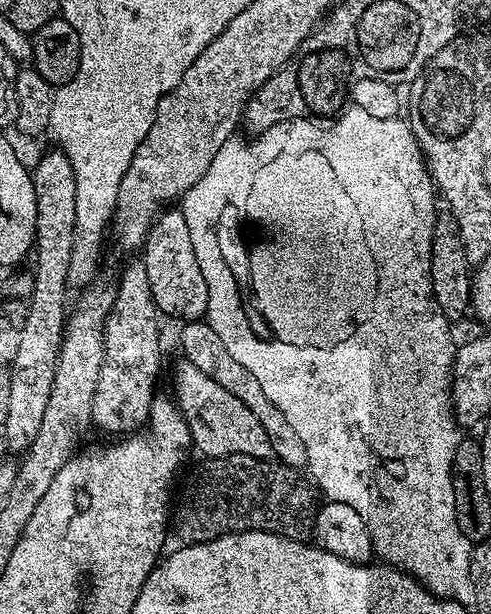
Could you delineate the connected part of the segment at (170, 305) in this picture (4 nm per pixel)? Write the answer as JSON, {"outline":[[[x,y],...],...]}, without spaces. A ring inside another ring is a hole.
{"outline":[[[170,207],[159,213],[158,220],[146,237],[140,263],[148,271],[148,287],[152,287],[152,299],[163,318],[175,317],[178,323],[201,321],[208,311],[208,287],[200,263],[196,263],[196,251],[192,251],[192,235],[188,235],[188,223],[184,223],[181,208]]]}

